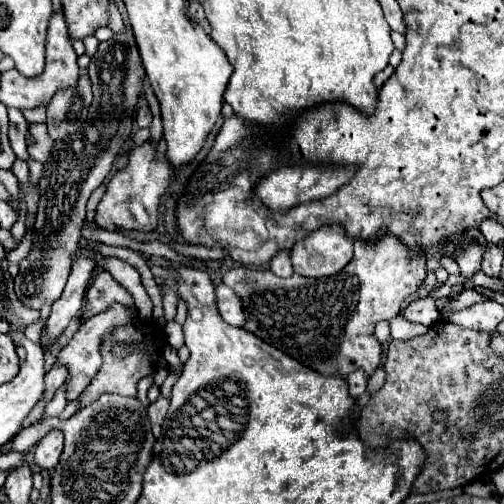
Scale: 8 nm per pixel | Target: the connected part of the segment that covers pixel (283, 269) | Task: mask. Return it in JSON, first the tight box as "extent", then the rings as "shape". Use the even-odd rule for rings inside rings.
{"extent":[271,252,293,276],"shape":[[[279,252],[273,260],[271,260],[271,272],[277,274],[277,276],[291,276],[293,274],[293,268],[291,268],[291,260],[289,260],[289,254],[287,252]]]}

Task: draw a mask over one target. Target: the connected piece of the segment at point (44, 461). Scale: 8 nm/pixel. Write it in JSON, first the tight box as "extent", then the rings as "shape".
{"extent":[35,430,63,468],"shape":[[[51,430],[37,446],[35,446],[35,462],[41,466],[41,468],[55,468],[59,458],[61,458],[61,452],[63,452],[63,434],[61,430]]]}

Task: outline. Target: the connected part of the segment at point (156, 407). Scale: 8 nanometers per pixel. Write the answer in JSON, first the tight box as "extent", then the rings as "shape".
{"extent":[147,396,169,436],"shape":[[[159,396],[159,400],[153,402],[153,404],[147,408],[155,436],[161,434],[161,422],[163,422],[163,418],[165,418],[165,414],[167,414],[167,408],[169,408],[169,400],[165,400],[163,396]]]}

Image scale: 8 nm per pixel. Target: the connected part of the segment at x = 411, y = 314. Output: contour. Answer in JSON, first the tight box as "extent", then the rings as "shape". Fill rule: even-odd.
{"extent":[403,296,441,326],"shape":[[[431,296],[427,298],[419,298],[419,300],[413,300],[405,310],[403,310],[403,316],[411,322],[419,322],[419,324],[425,324],[425,326],[431,326],[433,322],[439,320],[441,314],[437,314],[437,306],[435,306],[435,300]]]}

